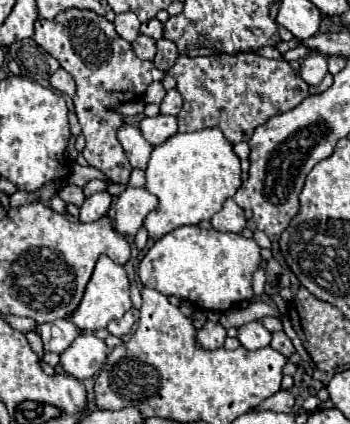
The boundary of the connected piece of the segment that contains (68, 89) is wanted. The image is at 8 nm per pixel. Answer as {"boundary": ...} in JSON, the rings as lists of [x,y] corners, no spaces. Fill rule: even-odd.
{"boundary":[[[58,68],[58,70],[50,76],[50,86],[52,86],[54,90],[66,94],[66,96],[74,96],[74,92],[76,92],[76,84],[74,84],[72,76],[70,76],[66,70],[62,70],[62,68]]]}

